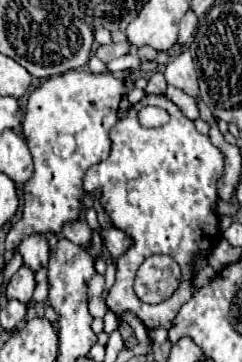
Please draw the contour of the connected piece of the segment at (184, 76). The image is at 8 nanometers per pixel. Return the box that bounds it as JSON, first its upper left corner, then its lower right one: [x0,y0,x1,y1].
[166,48,198,96]

